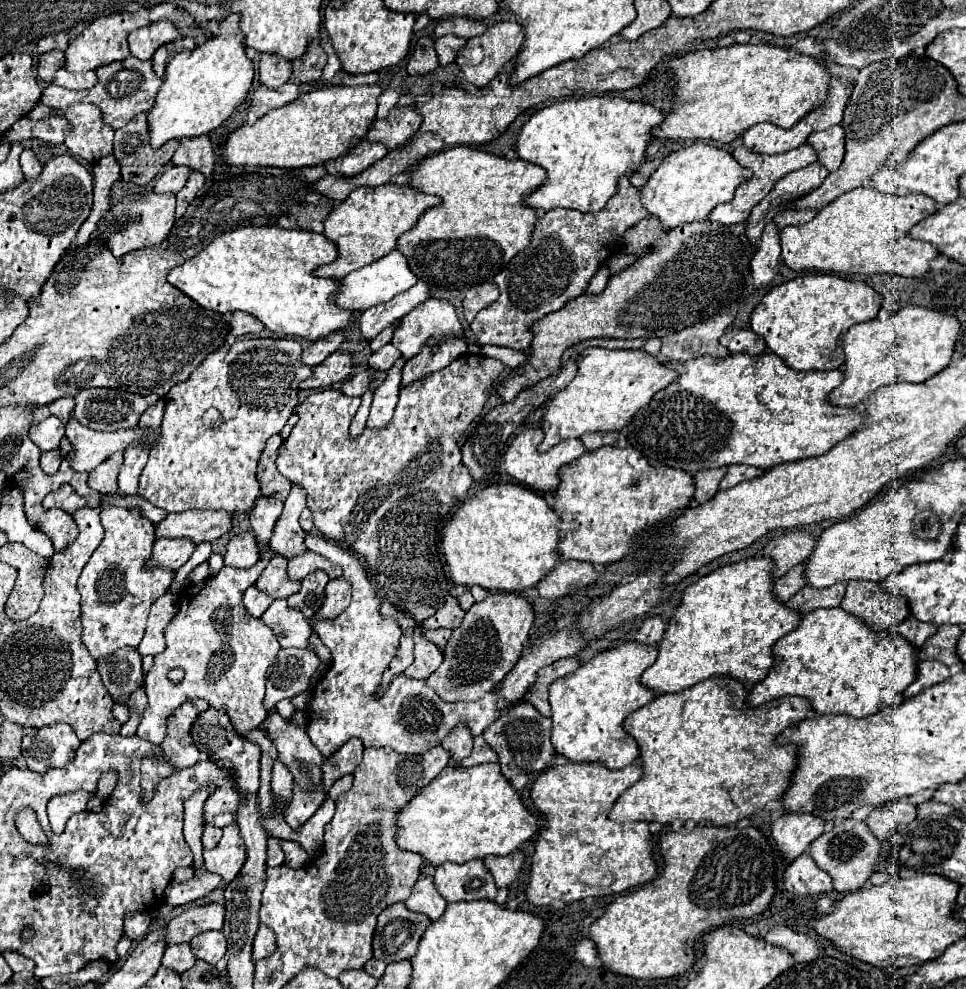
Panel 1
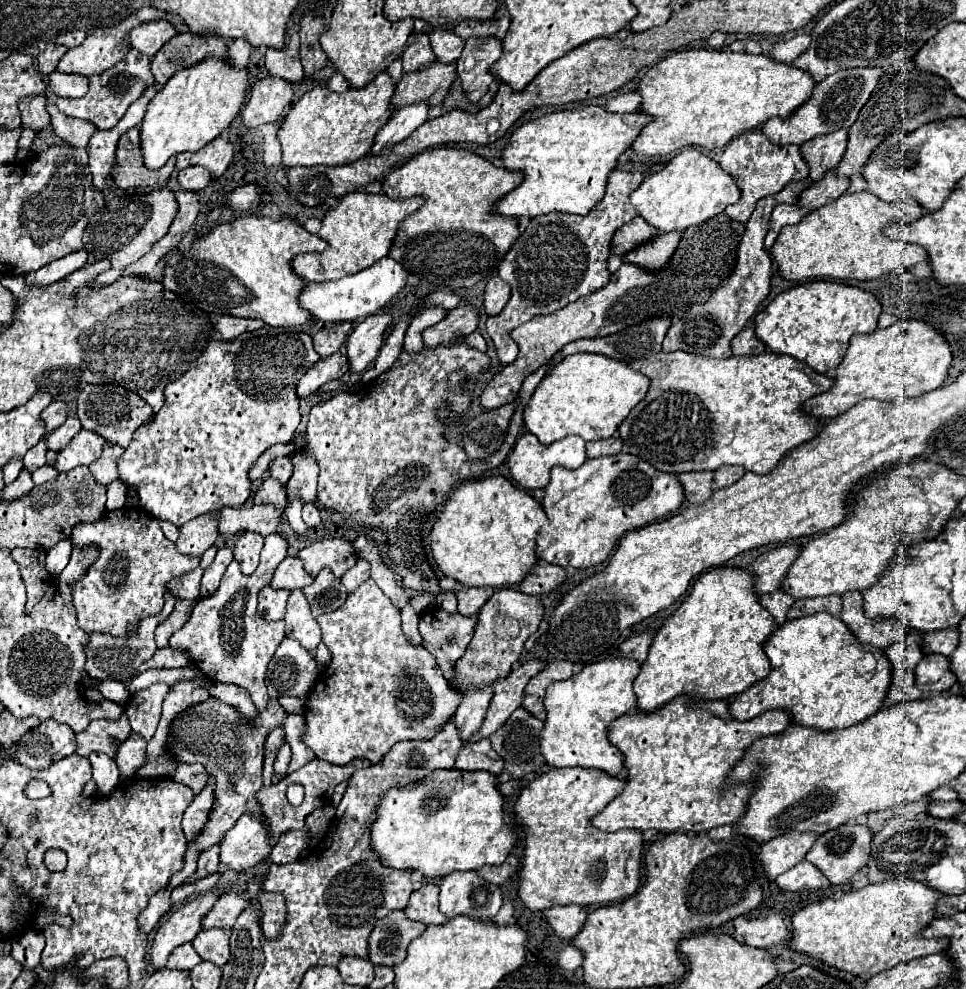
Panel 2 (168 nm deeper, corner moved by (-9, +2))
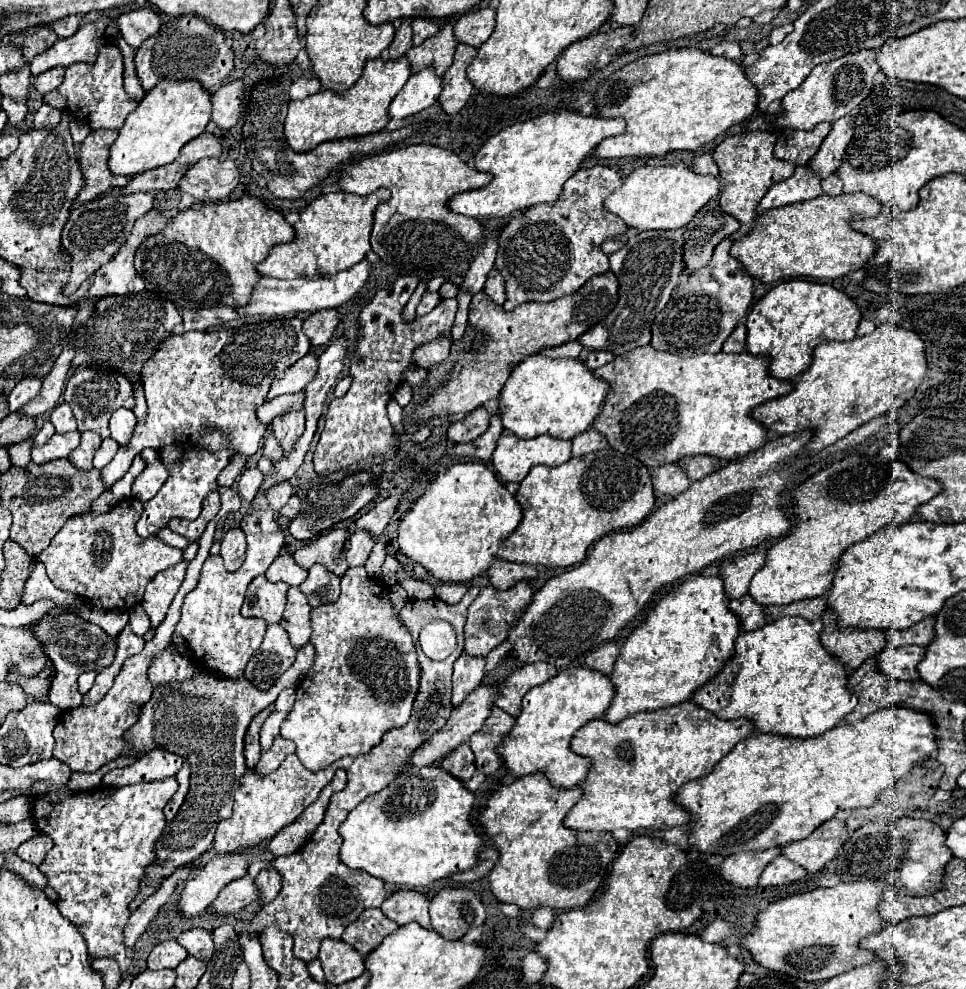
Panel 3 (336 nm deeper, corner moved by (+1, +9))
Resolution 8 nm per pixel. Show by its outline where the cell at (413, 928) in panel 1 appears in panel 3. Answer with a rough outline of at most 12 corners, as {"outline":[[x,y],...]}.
{"outline":[[364,910],[342,940],[366,958],[398,924]]}

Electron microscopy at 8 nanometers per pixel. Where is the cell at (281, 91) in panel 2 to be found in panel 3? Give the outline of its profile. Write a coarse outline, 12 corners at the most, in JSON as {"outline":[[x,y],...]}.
{"outline":[[244,80],[212,96],[212,120],[228,130],[242,112]]}

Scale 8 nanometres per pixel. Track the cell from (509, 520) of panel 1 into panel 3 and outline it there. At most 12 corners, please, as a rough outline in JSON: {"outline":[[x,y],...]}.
{"outline":[[456,462],[398,528],[440,582],[488,572],[520,504],[484,462]]}

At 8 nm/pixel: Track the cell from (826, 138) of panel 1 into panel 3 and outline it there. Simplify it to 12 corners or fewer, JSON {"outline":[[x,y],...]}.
{"outline":[[832,126],[776,132],[774,156],[796,166],[814,158]]}

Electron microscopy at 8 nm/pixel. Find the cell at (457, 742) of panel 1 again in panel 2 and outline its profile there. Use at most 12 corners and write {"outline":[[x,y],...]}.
{"outline":[[492,687],[464,691],[454,723],[466,741],[488,711]]}

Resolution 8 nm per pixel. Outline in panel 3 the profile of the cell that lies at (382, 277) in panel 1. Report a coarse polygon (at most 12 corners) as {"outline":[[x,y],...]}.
{"outline":[[370,260],[328,276],[262,278],[238,314],[308,316],[366,286]]}

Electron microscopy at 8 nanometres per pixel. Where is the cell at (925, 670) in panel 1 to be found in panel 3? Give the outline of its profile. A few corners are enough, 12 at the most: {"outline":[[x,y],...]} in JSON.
{"outline":[[917,645],[886,648],[878,668],[896,680],[920,680],[926,650]]}

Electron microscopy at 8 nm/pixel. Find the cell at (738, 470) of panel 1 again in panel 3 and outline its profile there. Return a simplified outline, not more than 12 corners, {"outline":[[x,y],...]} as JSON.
{"outline":[[688,456],[680,462],[694,482],[720,470],[714,456]]}

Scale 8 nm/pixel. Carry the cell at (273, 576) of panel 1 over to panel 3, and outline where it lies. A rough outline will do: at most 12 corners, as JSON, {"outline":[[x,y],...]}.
{"outline":[[280,554],[264,576],[298,586],[308,572],[290,554]]}

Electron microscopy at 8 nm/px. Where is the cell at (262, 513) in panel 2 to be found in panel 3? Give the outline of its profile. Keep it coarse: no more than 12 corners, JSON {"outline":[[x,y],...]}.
{"outline":[[290,482],[268,488],[264,496],[274,512],[290,500]]}

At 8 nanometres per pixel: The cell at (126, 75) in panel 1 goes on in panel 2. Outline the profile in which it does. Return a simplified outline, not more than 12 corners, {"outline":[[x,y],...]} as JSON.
{"outline":[[130,49],[92,75],[80,99],[58,97],[70,117],[112,129],[148,85],[150,57]]}

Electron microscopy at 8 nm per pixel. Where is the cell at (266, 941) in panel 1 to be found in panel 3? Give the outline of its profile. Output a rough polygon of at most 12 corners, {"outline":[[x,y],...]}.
{"outline":[[262,870],[254,886],[260,892],[260,906],[272,902],[280,892],[280,874]]}

